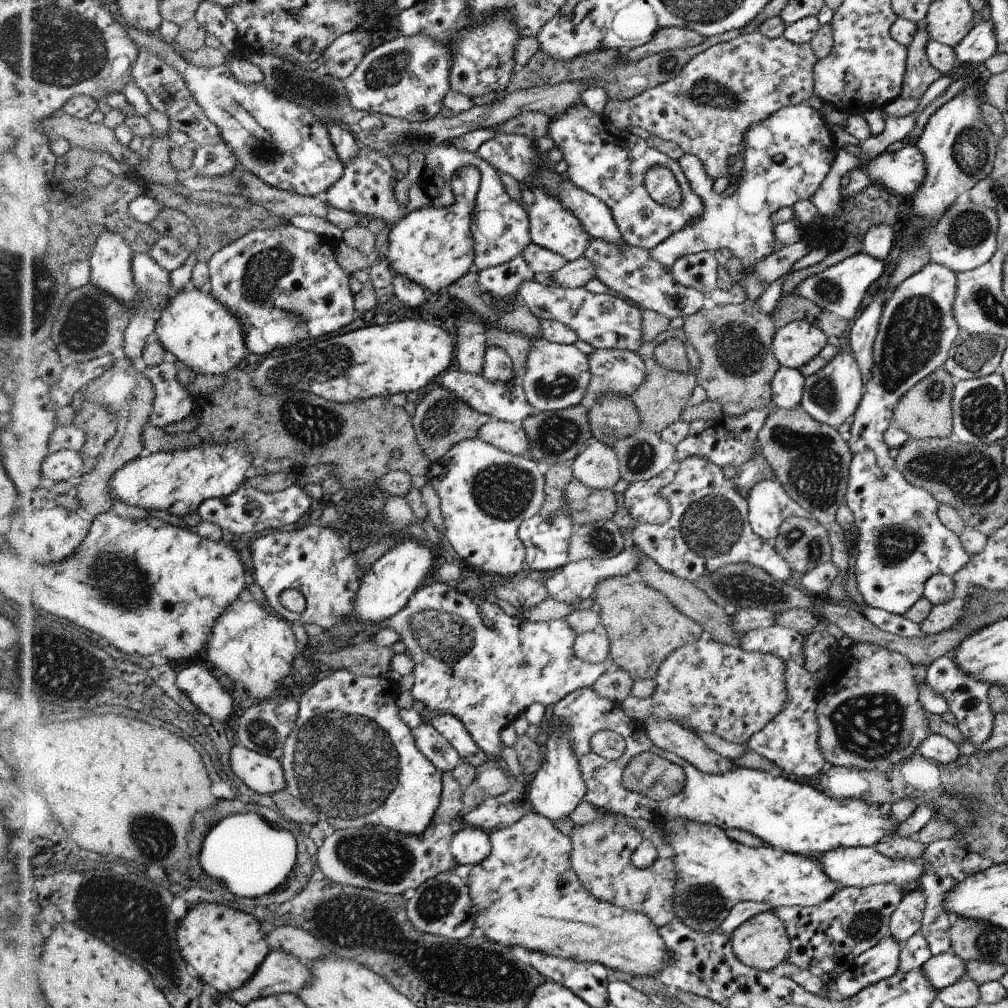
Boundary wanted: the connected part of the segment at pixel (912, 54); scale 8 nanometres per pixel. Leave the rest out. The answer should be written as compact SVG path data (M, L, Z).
M925 26L917 30L912 43L907 46L907 61L905 62L905 77L900 97L920 100L928 87L941 77L928 60L925 46L930 40Z

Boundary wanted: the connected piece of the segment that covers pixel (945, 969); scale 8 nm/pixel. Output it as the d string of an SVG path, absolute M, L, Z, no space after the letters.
M952 951L940 955L933 954L919 969L938 991L966 976L965 962Z

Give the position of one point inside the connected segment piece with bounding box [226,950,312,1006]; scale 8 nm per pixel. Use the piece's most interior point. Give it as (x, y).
(280, 973)

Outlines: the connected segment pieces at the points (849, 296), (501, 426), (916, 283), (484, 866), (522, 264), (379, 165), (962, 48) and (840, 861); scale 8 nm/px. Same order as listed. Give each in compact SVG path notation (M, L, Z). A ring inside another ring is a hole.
M857 253L833 264L823 272L802 280L794 289L796 294L817 304L821 309L843 319L853 319L860 313L860 302L872 282L884 272L884 261L876 260L866 253Z
M490 420L479 428L483 441L515 455L528 453L530 440L522 426L508 421Z
M932 260L893 290L891 297L883 304L877 335L873 342L871 379L864 385L864 396L853 414L854 421L848 432L851 436L849 444L853 451L853 462L850 467L846 504L855 516L852 525L857 538L855 571L858 590L866 605L882 608L890 614L904 616L905 612L924 596L925 584L930 578L938 573L952 577L973 558L961 543L958 534L946 528L942 520L938 520L937 497L910 484L905 476L896 470L895 460L890 458L890 448L884 439L885 432L893 423L893 410L898 399L916 383L942 368L957 336L961 334L953 315L956 296L957 273Z
M528 810L515 823L493 830L489 836L492 838L492 855L470 868L468 880L476 930L481 930L490 942L563 959L600 963L615 972L635 977L654 977L669 966L673 956L661 936L660 927L646 913L622 908L590 893L574 872L571 838L565 836L550 819Z
M522 255L515 256L508 263L490 267L479 272L478 284L483 297L490 304L493 299L499 306L508 307L518 299L519 286L530 281L534 273Z
M361 147L359 154L351 161L344 162L344 165L345 172L340 182L326 191L326 200L330 207L352 211L360 219L371 218L370 222L374 219L382 219L386 224L393 225L411 212L396 201L394 187L400 176L388 157Z
M984 18L954 48L958 66L985 62L997 52L997 37L992 21Z
M874 846L870 847L838 847L824 851L819 856L810 856L812 860L819 862L821 869L837 884L838 887L869 887L876 883L894 883L899 887L902 885L906 889L919 884L919 880L925 871L925 865L921 858L912 861L893 861Z

